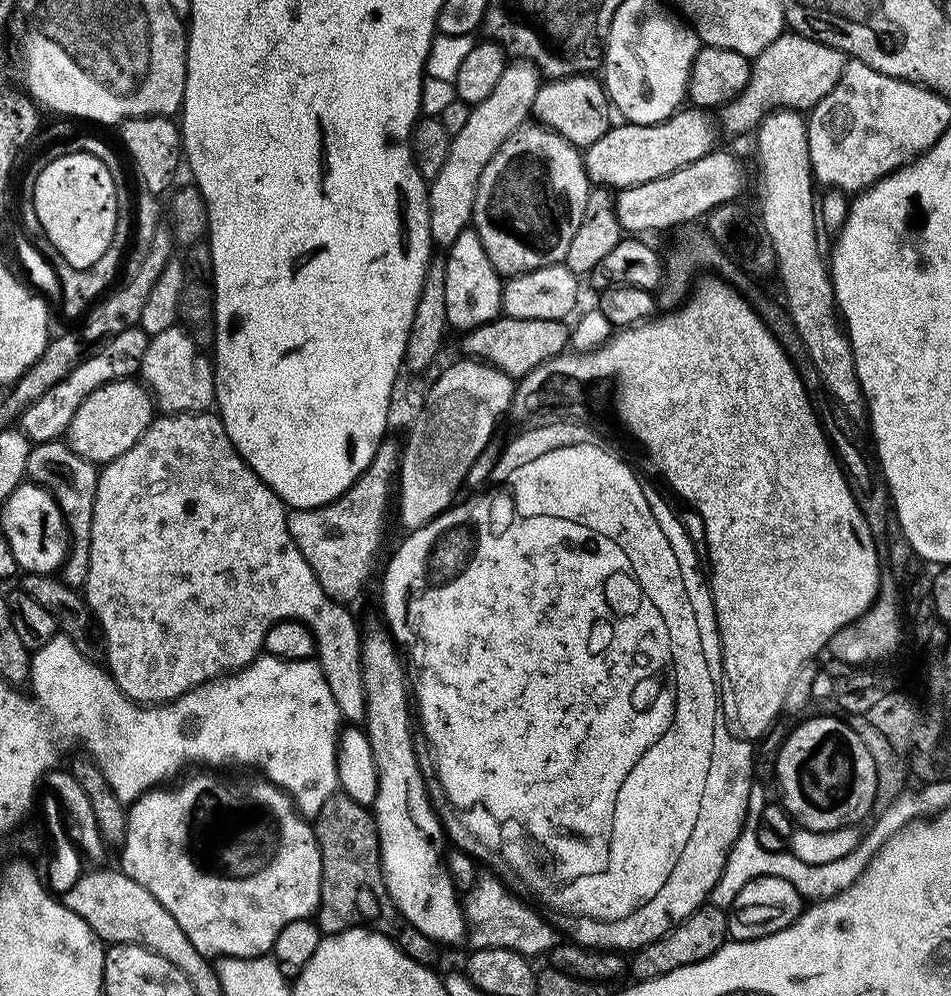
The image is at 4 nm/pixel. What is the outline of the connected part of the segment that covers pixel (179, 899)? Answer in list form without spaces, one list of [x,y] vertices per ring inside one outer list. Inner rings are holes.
[[[200,770],[197,776],[192,776],[181,788],[168,788],[172,786],[156,786],[145,791],[144,795],[132,801],[127,809],[128,829],[124,839],[124,847],[119,851],[119,867],[138,886],[146,886],[166,910],[170,910],[172,917],[182,926],[182,930],[194,942],[196,948],[209,958],[228,956],[227,958],[255,958],[271,953],[276,946],[276,939],[286,926],[295,920],[307,920],[317,915],[322,904],[324,890],[324,867],[322,854],[316,841],[315,827],[305,817],[301,816],[295,803],[286,798],[274,784],[269,784],[267,779],[260,780],[227,780],[224,776],[215,776],[215,771]]]

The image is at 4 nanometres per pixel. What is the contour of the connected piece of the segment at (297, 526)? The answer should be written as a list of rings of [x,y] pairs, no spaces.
[[[384,437],[370,466],[343,495],[322,507],[287,511],[287,529],[291,540],[315,571],[324,593],[332,600],[350,604],[359,596],[372,572],[384,536],[388,504],[390,502],[391,505],[400,469],[401,447],[399,439]]]

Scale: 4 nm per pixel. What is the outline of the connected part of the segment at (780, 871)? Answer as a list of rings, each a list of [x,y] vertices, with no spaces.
[[[740,846],[728,853],[728,863],[710,897],[711,903],[715,904],[717,908],[727,909],[742,890],[742,886],[746,886],[757,876],[762,875],[786,878],[799,890],[805,901],[828,900],[849,888],[854,881],[859,880],[860,876],[867,871],[870,861],[870,853],[868,854],[867,847],[864,846],[846,854],[846,858],[838,858],[838,862],[822,862],[822,866],[809,866],[806,862],[794,858],[794,854],[790,850],[770,852],[759,846],[753,848],[753,852],[751,852],[750,849]]]

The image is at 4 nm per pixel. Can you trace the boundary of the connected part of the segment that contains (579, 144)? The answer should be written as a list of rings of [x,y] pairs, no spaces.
[[[564,76],[549,84],[548,81],[541,83],[538,94],[534,94],[531,115],[581,150],[587,150],[614,126],[614,112],[610,107],[608,92],[603,83],[592,76]]]

